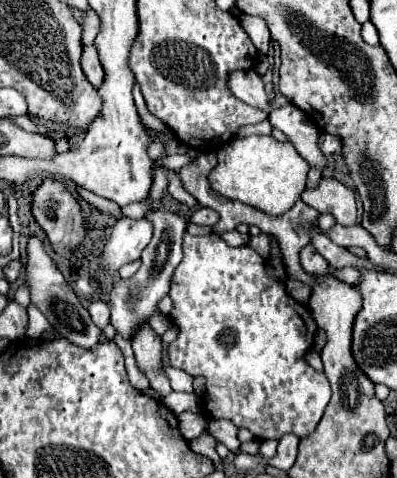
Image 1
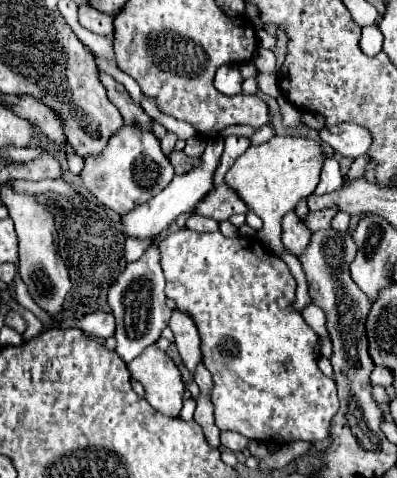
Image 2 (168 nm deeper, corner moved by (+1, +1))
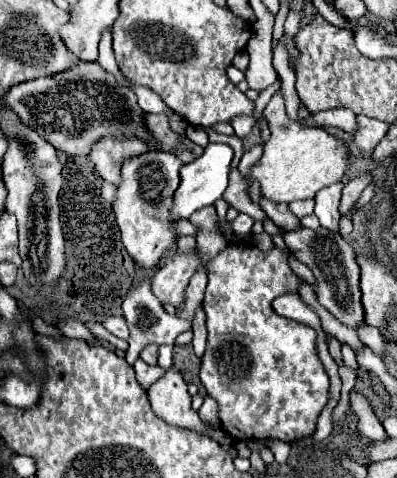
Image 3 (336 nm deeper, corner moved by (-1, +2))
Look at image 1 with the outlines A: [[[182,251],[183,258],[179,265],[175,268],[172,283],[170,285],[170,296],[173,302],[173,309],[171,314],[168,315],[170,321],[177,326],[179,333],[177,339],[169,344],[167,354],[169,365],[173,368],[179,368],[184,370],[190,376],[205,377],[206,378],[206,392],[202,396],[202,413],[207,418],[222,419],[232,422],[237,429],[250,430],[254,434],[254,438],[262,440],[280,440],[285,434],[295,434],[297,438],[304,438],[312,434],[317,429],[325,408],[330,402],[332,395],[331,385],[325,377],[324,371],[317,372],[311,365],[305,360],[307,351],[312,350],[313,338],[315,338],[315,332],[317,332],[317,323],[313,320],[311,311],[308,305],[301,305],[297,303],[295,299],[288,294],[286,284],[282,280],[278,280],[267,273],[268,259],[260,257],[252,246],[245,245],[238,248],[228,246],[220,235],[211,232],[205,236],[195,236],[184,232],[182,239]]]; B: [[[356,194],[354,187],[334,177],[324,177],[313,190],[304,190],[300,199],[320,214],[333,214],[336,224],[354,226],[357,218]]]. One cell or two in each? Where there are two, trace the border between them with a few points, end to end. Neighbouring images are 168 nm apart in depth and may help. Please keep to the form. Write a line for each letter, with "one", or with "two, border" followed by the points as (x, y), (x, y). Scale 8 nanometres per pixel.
A: one
B: one

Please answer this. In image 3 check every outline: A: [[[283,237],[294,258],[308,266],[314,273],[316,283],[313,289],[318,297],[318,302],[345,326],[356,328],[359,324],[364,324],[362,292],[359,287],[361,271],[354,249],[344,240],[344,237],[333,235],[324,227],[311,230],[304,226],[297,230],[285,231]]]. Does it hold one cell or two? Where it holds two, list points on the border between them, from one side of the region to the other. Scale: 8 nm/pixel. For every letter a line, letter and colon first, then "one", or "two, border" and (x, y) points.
A: one

